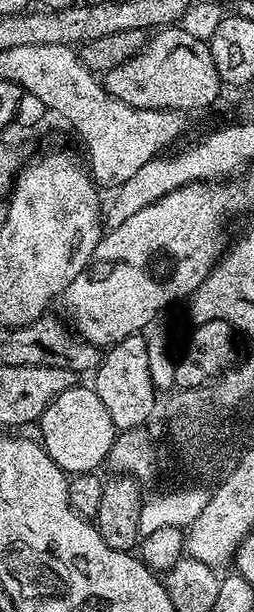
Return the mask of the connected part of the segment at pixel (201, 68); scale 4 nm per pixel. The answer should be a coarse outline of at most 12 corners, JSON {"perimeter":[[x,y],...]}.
{"perimeter":[[155,30],[105,72],[125,105],[185,113],[224,91],[209,42]]}

